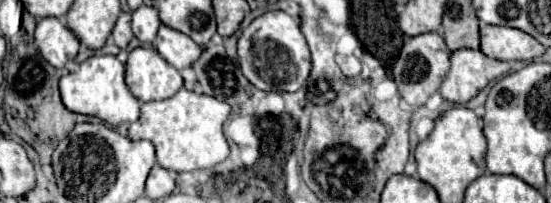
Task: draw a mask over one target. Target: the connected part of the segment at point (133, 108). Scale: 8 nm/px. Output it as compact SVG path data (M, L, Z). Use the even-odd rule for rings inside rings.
M110 34L105 45L99 51L93 51L93 57L89 57L87 61L78 63L75 61L75 56L71 61L65 63L65 67L73 67L73 71L69 75L61 77L59 91L61 91L63 105L69 111L99 117L101 121L105 121L113 127L117 127L121 123L133 123L139 119L139 99L135 99L131 95L131 91L123 79L125 77L125 65L123 64L126 63L128 55L132 51L129 46L132 41L137 45L141 44L133 35L133 39L127 43L127 47L121 49L113 43L113 37Z

